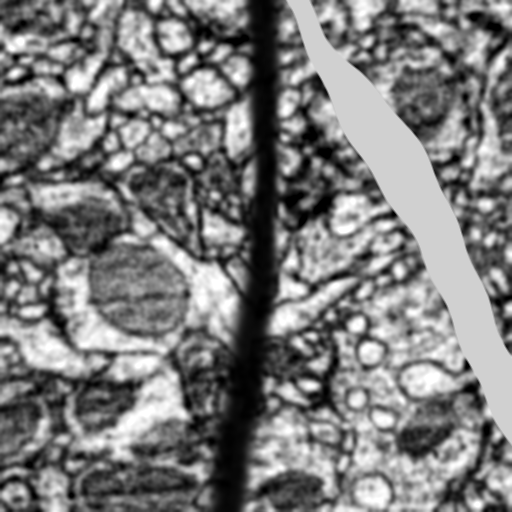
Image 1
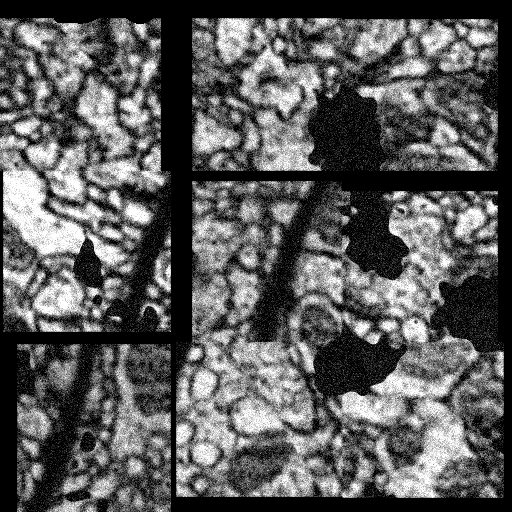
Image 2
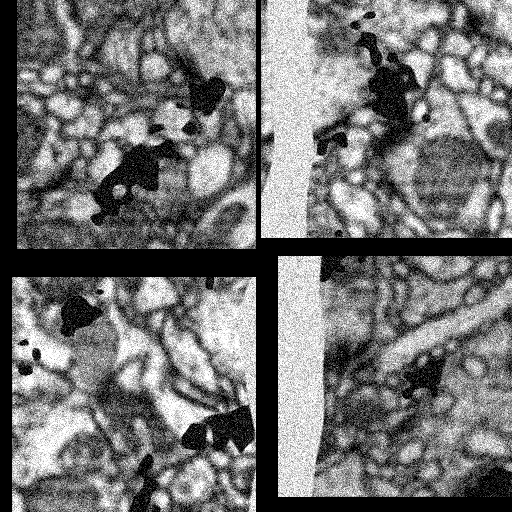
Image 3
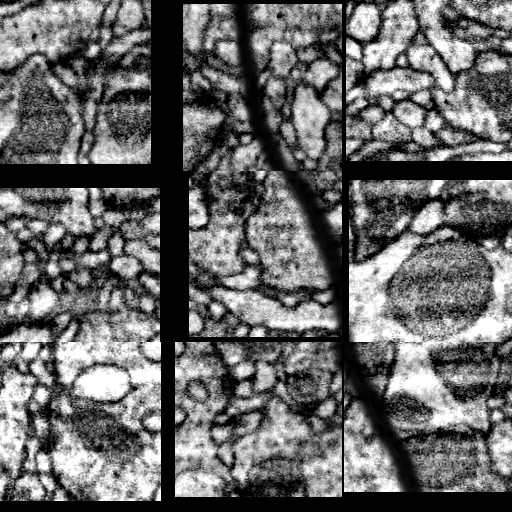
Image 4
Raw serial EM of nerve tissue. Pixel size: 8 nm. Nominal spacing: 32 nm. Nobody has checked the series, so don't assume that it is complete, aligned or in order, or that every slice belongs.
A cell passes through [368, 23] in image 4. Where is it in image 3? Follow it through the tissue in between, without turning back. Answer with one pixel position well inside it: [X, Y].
[154, 67]

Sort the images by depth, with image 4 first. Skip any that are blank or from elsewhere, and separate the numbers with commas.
4, 1, 2, 3

